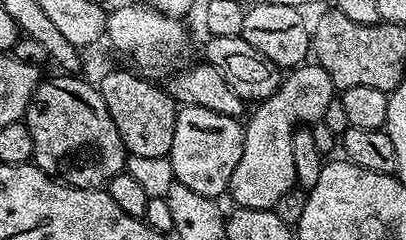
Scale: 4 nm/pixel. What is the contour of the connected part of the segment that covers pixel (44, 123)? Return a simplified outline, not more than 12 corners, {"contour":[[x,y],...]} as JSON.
{"contour":[[43,78],[24,122],[35,167],[106,185],[128,152],[93,82]]}

